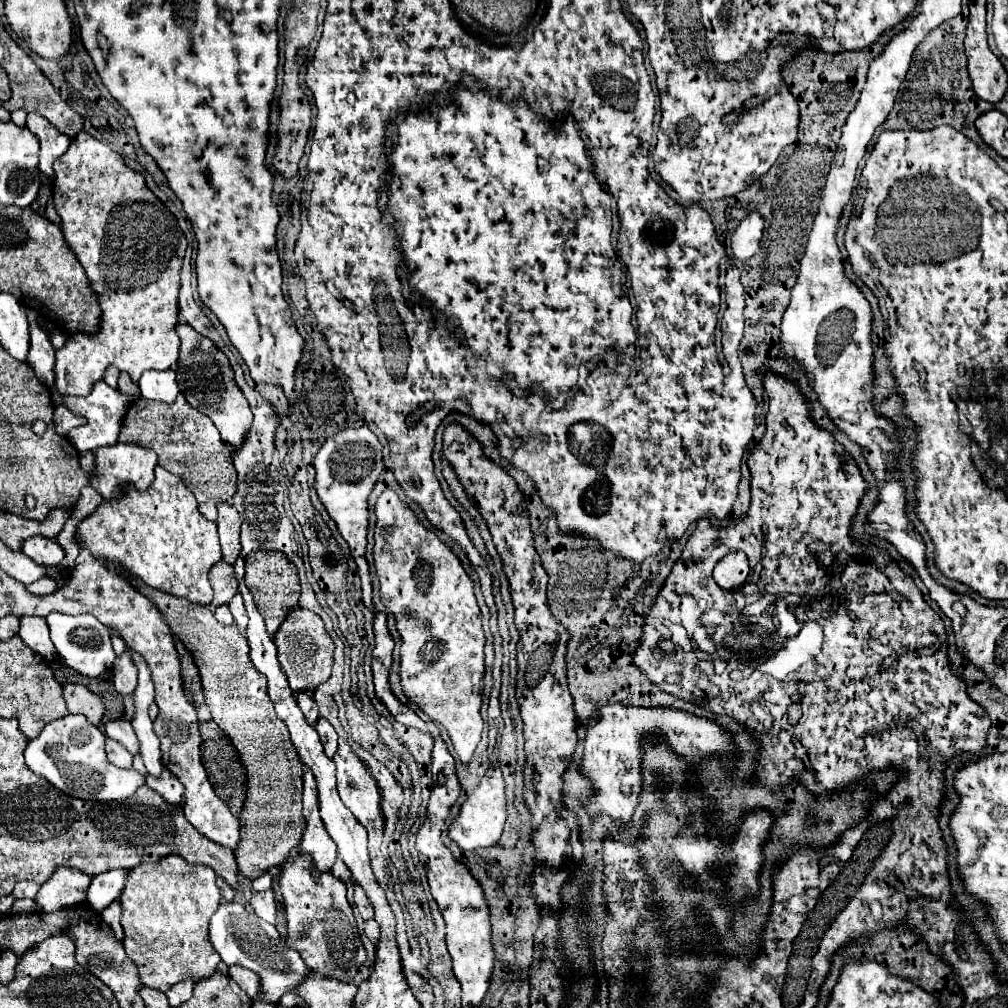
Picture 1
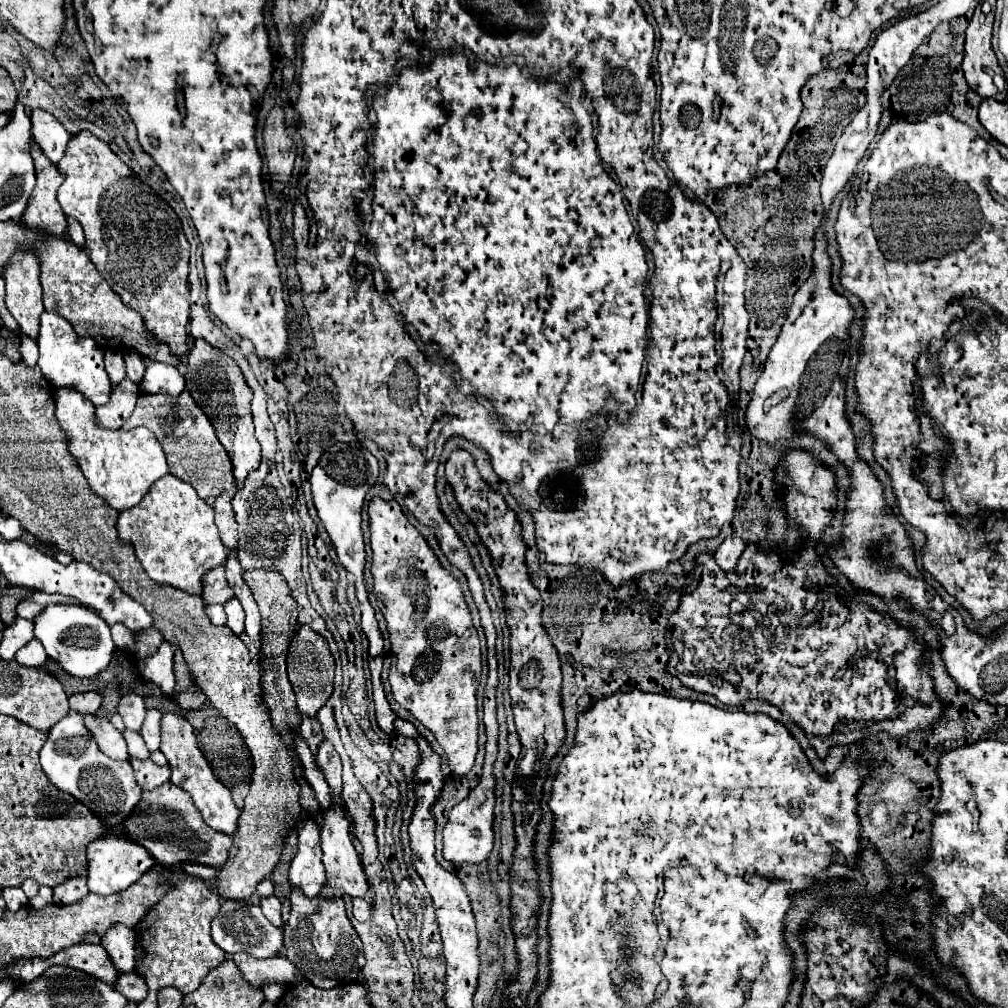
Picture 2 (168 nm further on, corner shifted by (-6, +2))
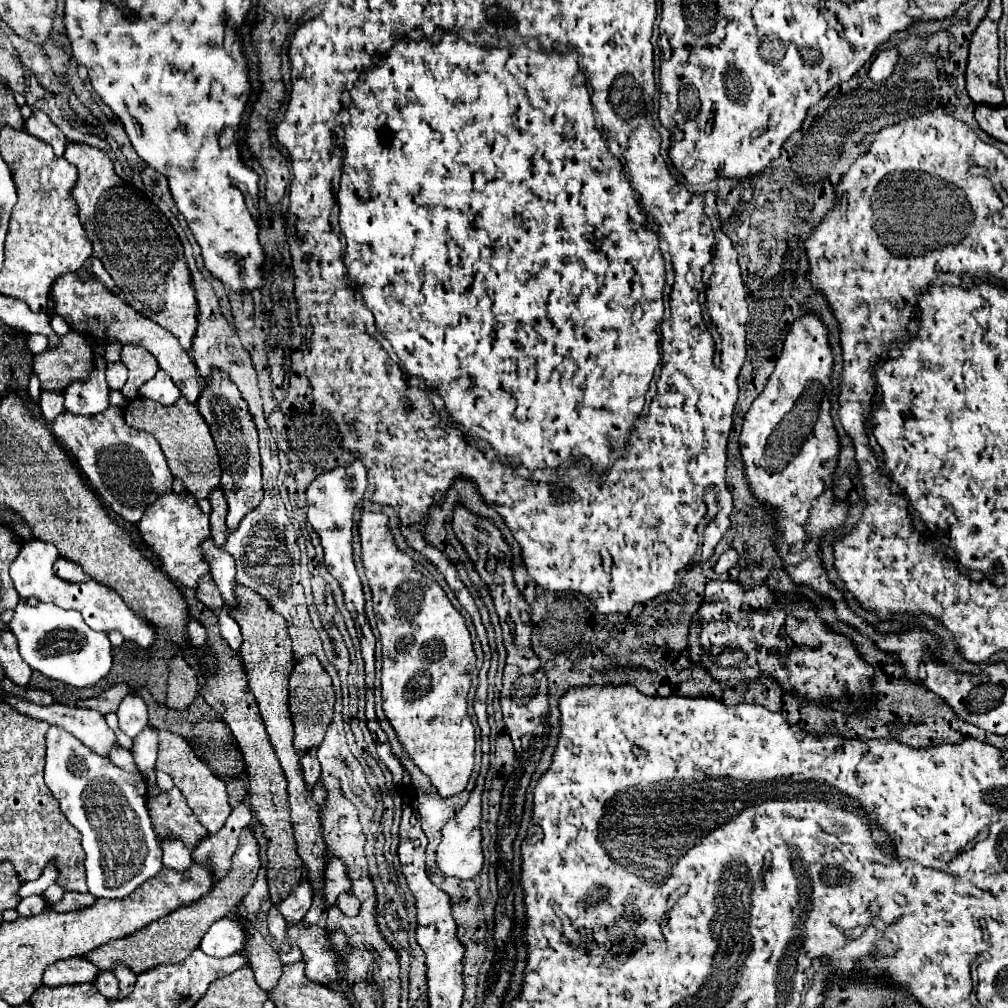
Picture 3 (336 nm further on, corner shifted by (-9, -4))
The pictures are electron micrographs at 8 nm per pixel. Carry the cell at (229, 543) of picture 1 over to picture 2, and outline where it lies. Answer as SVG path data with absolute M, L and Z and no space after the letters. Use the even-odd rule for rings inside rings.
M221 492L213 504L215 510L215 522L219 528L219 536L221 542L229 548L235 550L237 546L237 522L233 518L233 506L231 506L231 494L229 492Z

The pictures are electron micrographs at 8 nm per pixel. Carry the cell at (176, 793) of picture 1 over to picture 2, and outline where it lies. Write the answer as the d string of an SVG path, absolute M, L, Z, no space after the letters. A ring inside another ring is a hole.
M131 758L131 766L135 772L135 780L143 790L153 790L165 782L169 782L169 768L167 766L157 766L151 758L147 760L139 760L139 758Z

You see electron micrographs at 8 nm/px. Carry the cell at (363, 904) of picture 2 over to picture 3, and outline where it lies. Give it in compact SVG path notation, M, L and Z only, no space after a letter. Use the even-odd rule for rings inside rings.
M340 894L336 906L346 914L346 916L358 916L360 912L360 900L354 894Z

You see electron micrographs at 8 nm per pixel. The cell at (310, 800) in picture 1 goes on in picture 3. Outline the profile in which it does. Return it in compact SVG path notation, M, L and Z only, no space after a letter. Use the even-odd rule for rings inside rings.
M302 878L300 884L296 884L296 888L292 890L292 894L286 900L282 900L276 908L286 918L286 922L298 922L312 906L312 896L314 896L314 888L310 880Z

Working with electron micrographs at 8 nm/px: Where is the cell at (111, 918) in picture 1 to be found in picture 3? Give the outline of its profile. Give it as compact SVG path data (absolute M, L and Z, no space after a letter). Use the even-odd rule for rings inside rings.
M116 964L116 968L112 968L110 972L114 972L114 976L120 980L120 994L118 994L114 1000L126 998L126 996L130 994L130 990L134 988L138 974L134 974L126 964Z

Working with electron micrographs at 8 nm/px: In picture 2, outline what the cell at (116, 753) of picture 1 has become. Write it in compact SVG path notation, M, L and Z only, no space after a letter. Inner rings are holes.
M81 714L85 728L91 732L95 738L97 746L101 748L103 754L107 754L113 760L127 760L127 746L125 740L121 738L121 732L109 722L109 718L95 716L95 714Z

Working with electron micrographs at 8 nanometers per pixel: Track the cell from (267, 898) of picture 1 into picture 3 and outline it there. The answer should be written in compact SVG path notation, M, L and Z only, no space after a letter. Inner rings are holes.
M276 906L270 908L266 924L268 924L268 930L270 930L272 938L280 944L286 938L286 922L284 922L284 916L280 916L280 912L276 912Z

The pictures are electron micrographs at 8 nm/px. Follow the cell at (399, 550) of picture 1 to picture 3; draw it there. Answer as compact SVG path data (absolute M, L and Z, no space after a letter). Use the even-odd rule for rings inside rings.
M364 512L360 518L362 562L372 590L374 614L382 640L382 708L398 732L400 742L410 752L414 764L428 774L442 798L460 794L474 768L476 730L468 716L470 674L476 664L470 632L462 614L452 606L446 592L436 584L428 568L402 552L392 536L388 516L384 512Z

